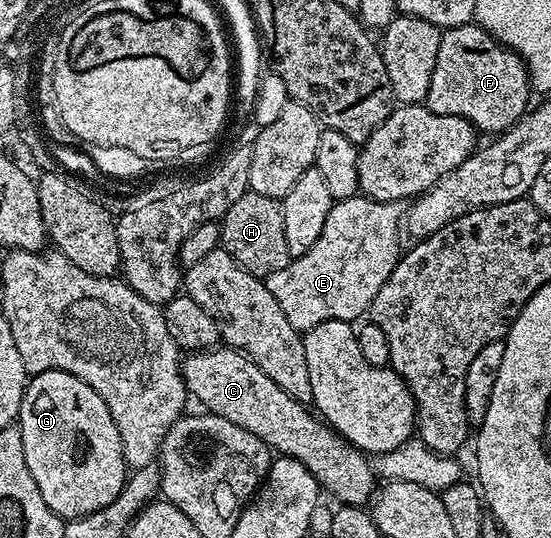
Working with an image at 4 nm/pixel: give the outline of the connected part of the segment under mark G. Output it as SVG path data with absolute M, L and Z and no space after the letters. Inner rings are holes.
M48 370L28 379L21 401L19 429L23 440L23 456L27 460L27 468L31 468L31 476L35 476L39 493L47 508L51 508L51 512L63 520L84 518L91 512L99 512L99 508L107 508L107 504L114 502L124 490L127 467L115 420L111 420L111 412L103 396L66 370Z

